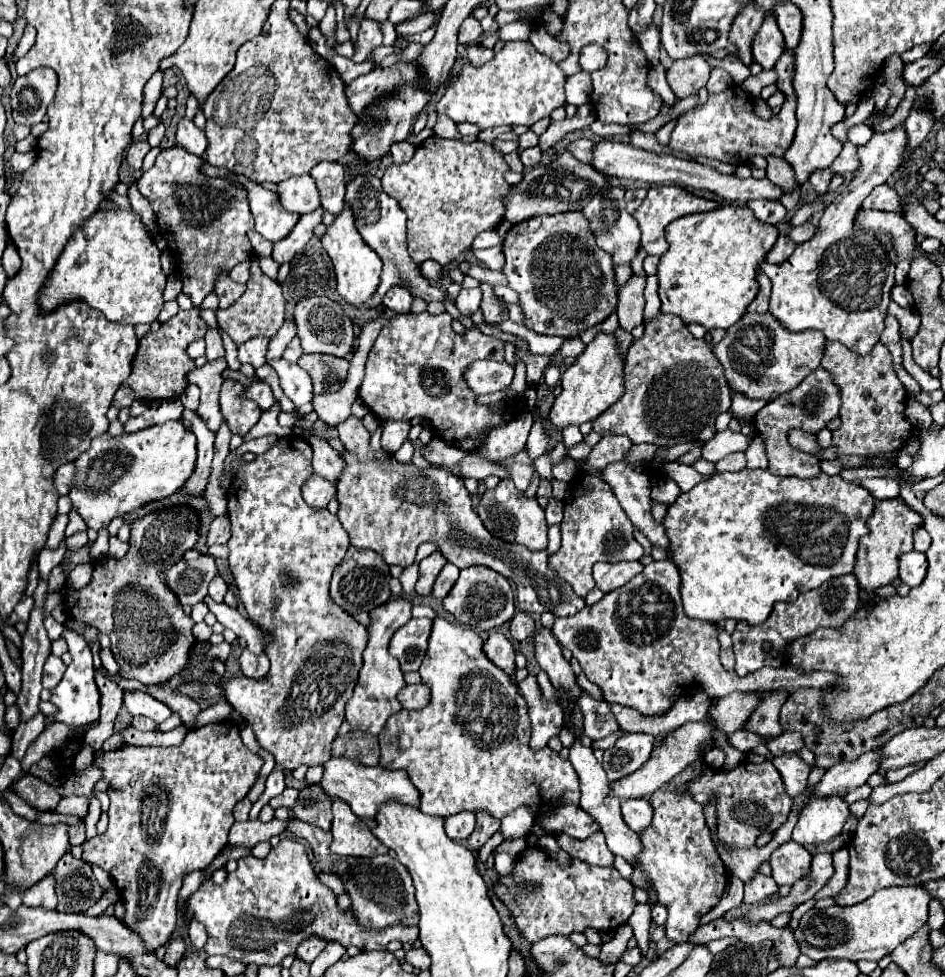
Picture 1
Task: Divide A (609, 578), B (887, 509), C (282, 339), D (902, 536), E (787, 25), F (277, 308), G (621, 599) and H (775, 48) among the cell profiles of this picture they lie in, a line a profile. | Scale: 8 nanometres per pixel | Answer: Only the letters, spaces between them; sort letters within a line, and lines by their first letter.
A
B D
C
E
F
G
H

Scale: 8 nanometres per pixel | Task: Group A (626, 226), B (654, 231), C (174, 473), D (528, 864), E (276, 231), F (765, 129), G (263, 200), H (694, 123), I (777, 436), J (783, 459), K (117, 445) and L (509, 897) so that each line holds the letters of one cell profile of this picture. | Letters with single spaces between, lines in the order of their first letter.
A
B
C K
D L
E G
F H
I J

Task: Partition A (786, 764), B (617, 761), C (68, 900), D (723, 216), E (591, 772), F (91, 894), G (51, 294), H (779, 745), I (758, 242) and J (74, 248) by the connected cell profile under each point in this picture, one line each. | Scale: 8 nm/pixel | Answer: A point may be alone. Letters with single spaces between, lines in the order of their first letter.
A
B
C F
D I
E
G J
H

